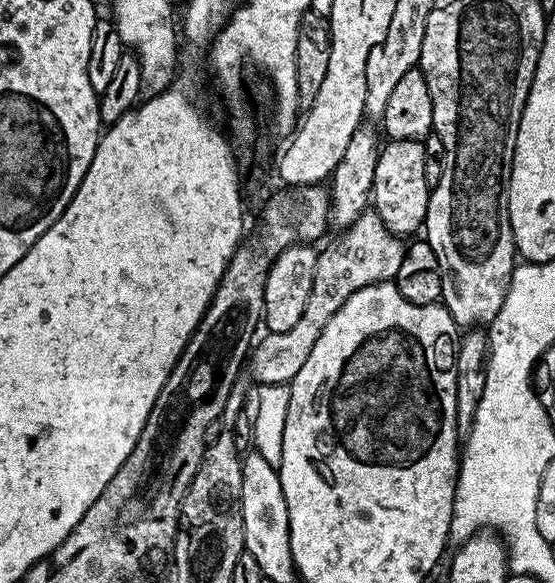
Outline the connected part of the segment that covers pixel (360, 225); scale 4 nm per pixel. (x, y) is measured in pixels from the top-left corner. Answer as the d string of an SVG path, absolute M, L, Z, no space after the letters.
M362 212L340 236L339 240L332 241L326 249L318 252L312 294L308 294L308 306L304 306L300 322L296 322L292 330L266 332L263 340L259 339L251 347L248 372L259 385L289 384L296 378L296 374L300 374L300 366L308 362L308 354L312 354L312 346L316 346L316 338L320 338L332 314L336 314L336 310L340 310L340 306L344 306L344 302L348 302L356 290L364 290L364 286L373 284L384 284L397 277L400 262L404 262L406 244L387 230L377 212Z

